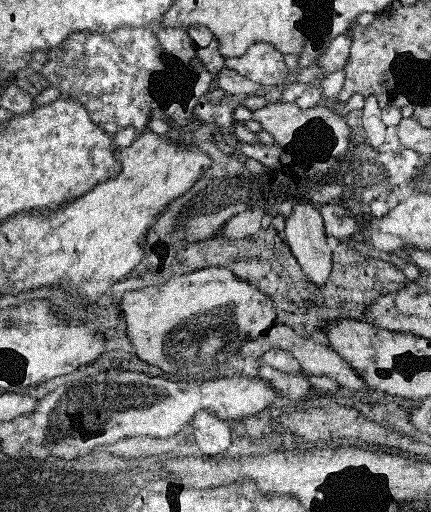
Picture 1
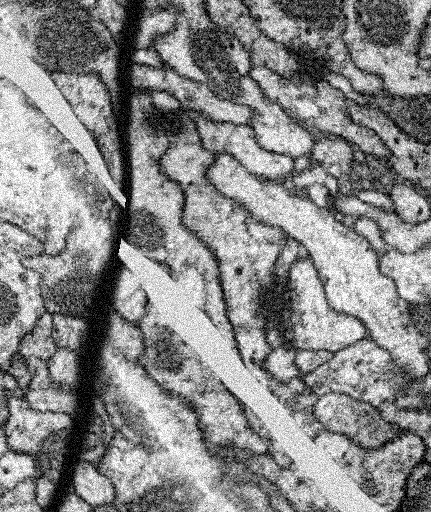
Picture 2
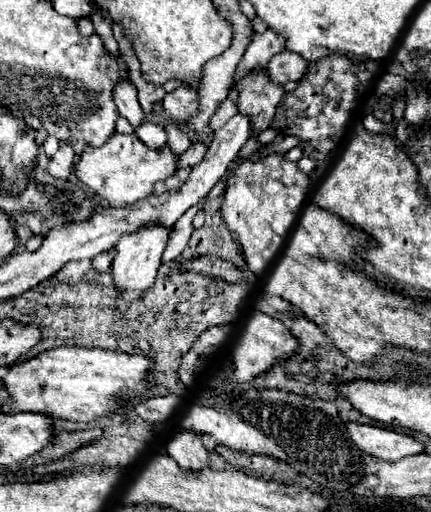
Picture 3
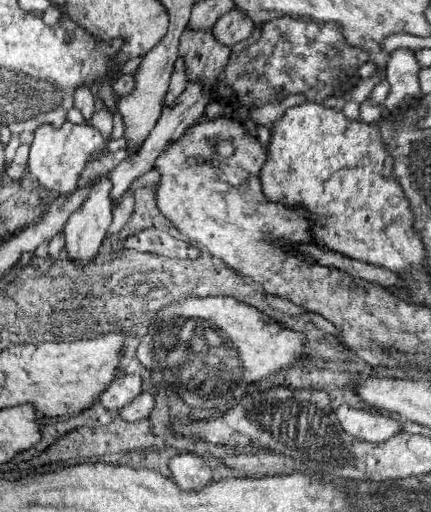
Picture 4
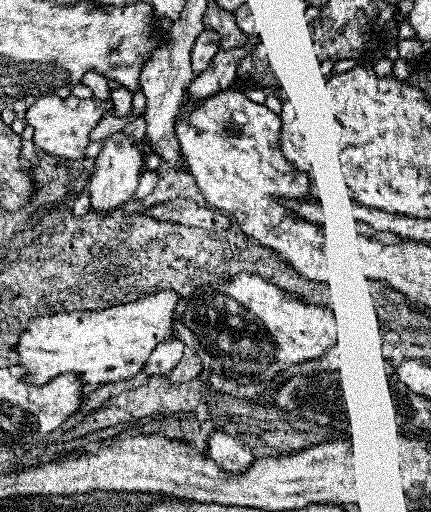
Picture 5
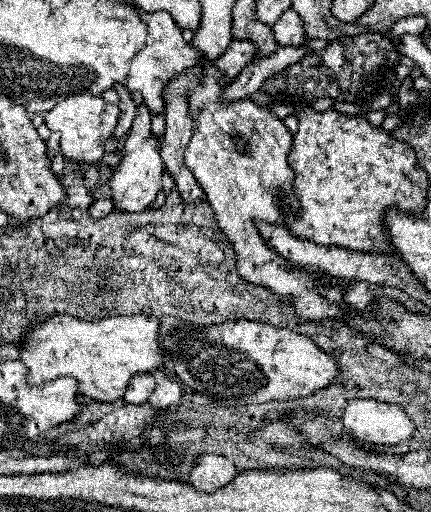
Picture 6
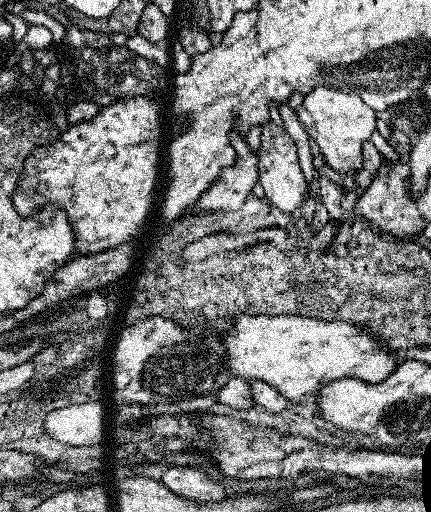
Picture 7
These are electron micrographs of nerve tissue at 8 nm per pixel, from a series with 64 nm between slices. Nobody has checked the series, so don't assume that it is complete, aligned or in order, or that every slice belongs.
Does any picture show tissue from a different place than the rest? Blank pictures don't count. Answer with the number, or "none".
2

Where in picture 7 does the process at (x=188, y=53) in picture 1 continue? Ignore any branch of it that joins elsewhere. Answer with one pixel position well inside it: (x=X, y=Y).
(x=152, y=26)

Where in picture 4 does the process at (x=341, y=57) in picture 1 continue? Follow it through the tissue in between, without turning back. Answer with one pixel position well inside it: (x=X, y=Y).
(x=84, y=100)

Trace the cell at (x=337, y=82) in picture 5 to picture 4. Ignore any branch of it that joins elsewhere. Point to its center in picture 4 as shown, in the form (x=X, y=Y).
(x=347, y=189)

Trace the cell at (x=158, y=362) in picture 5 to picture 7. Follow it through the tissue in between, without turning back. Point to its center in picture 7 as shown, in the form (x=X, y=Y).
(x=263, y=396)

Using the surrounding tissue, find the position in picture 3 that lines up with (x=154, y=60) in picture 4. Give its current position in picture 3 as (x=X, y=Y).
(x=209, y=79)

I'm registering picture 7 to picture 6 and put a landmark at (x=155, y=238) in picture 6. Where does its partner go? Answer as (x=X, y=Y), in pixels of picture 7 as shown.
(x=262, y=238)

